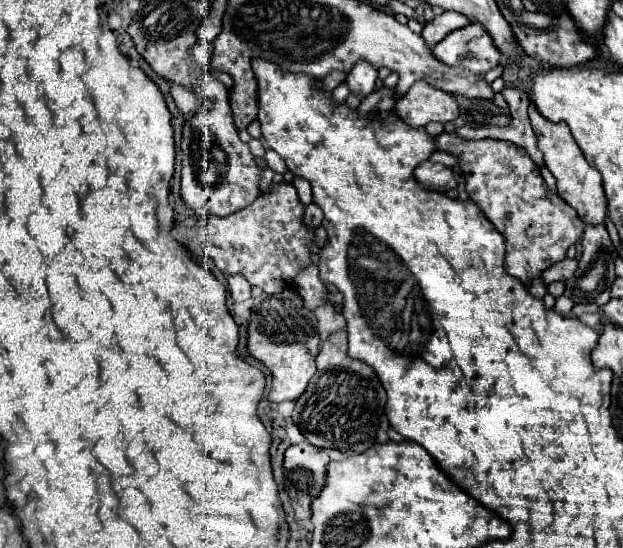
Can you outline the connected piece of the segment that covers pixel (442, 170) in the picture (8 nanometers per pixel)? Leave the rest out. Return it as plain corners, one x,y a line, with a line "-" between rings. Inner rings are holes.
422,162
418,168
416,168
416,178
418,182
422,182
424,186
430,186
430,188
436,188
436,190
450,190
456,186
456,180
454,180
454,172
452,168
444,166
444,164
436,164
436,162

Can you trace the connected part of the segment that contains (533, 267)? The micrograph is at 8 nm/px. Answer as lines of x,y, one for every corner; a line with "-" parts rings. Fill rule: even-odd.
464,140
458,150
460,168
466,178
466,192
470,194
470,200
474,200
478,208
484,210
486,218
506,238
506,272
528,284
546,268
566,258
566,250
582,236
584,224
580,218
572,218
574,212
566,202
546,192
546,184
540,176
540,170
530,160
530,156
522,148
506,140

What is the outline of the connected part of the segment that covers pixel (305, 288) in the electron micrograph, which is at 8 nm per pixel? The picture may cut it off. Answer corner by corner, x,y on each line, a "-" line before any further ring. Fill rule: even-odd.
308,266
303,269
293,280
293,287
300,298
304,300
304,306
308,310
316,310
318,306
322,306
326,288
319,279
319,270
316,266

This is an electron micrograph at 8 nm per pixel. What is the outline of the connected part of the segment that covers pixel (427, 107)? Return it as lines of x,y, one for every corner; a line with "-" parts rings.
418,80
410,86
406,96
396,102
398,116
412,128
422,128
430,122
452,122
458,118
458,104
454,96

